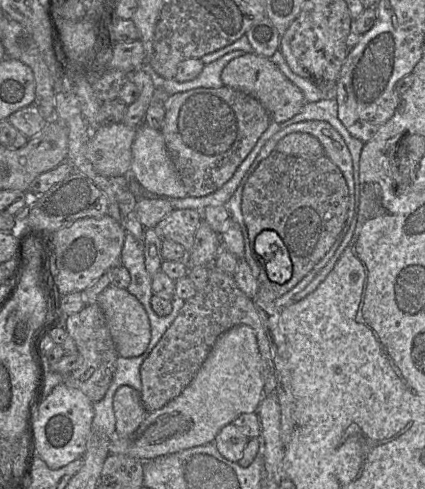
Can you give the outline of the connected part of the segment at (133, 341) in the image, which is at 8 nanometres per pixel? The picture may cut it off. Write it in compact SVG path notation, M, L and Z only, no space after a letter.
M109 285L99 294L97 304L105 315L118 355L125 358L142 355L151 339L151 326L147 312L139 300L127 289Z

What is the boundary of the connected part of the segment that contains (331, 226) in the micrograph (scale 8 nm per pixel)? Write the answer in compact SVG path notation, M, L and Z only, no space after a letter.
M273 150L242 193L242 215L260 265L258 296L275 301L294 288L327 254L344 228L348 189L340 169L325 155L304 159Z

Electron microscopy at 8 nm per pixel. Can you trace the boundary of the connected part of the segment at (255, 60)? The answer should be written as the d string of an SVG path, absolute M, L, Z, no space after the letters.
M245 53L231 60L221 73L225 87L236 89L254 96L264 106L271 121L283 123L298 114L306 101L302 91L287 79L270 60L255 53Z

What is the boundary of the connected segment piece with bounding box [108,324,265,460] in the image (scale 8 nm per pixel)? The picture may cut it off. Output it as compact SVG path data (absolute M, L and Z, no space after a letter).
M236 325L218 337L209 355L192 381L174 399L162 408L147 413L140 426L126 437L115 435L109 445L109 454L124 454L139 460L151 460L159 456L177 453L189 448L213 443L219 431L232 423L240 414L256 412L263 398L263 377L257 337L248 325Z

